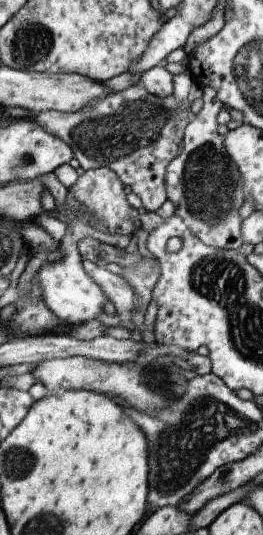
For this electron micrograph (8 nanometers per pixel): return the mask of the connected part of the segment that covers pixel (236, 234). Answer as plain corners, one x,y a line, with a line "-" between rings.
210,86
203,88
202,98
204,105
200,112
196,114
196,119
189,122
185,129
182,139
182,149
180,153
168,163
165,175
165,188
167,200
172,201
175,214
184,220
186,227
194,234
194,237
201,239
204,245
216,249
240,251
242,241
242,219
238,210
244,202
244,193
242,193
242,179
240,179
240,171
236,167
236,163
232,163
230,155
224,147
223,136
218,134
218,121
216,116
223,108
223,103
218,99
216,91

